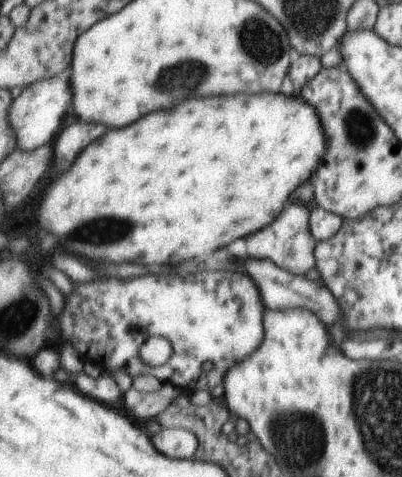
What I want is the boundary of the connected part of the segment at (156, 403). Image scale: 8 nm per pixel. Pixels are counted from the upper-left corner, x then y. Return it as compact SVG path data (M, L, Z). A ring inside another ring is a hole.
M170 383L162 384L159 391L153 393L144 393L137 391L133 386L123 394L125 403L131 409L131 413L135 413L141 419L155 418L155 415L165 411L173 400L182 392L178 387L173 387Z

